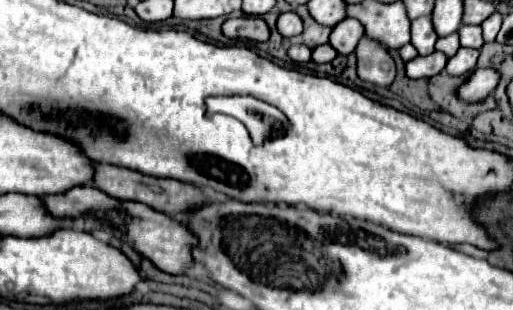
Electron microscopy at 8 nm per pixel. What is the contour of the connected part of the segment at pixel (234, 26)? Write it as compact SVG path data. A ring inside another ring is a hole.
M242 16L242 18L228 18L222 24L222 32L228 38L248 38L256 42L266 42L270 38L270 30L262 18L256 16Z

